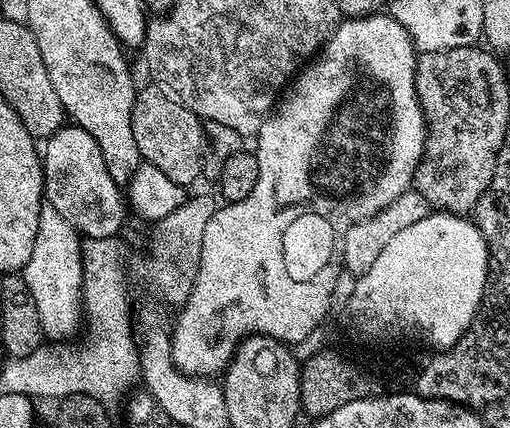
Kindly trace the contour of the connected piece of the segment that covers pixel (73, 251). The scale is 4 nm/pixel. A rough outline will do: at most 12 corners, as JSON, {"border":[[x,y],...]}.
{"border":[[45,218],[23,277],[46,339],[82,329],[82,235]]}

